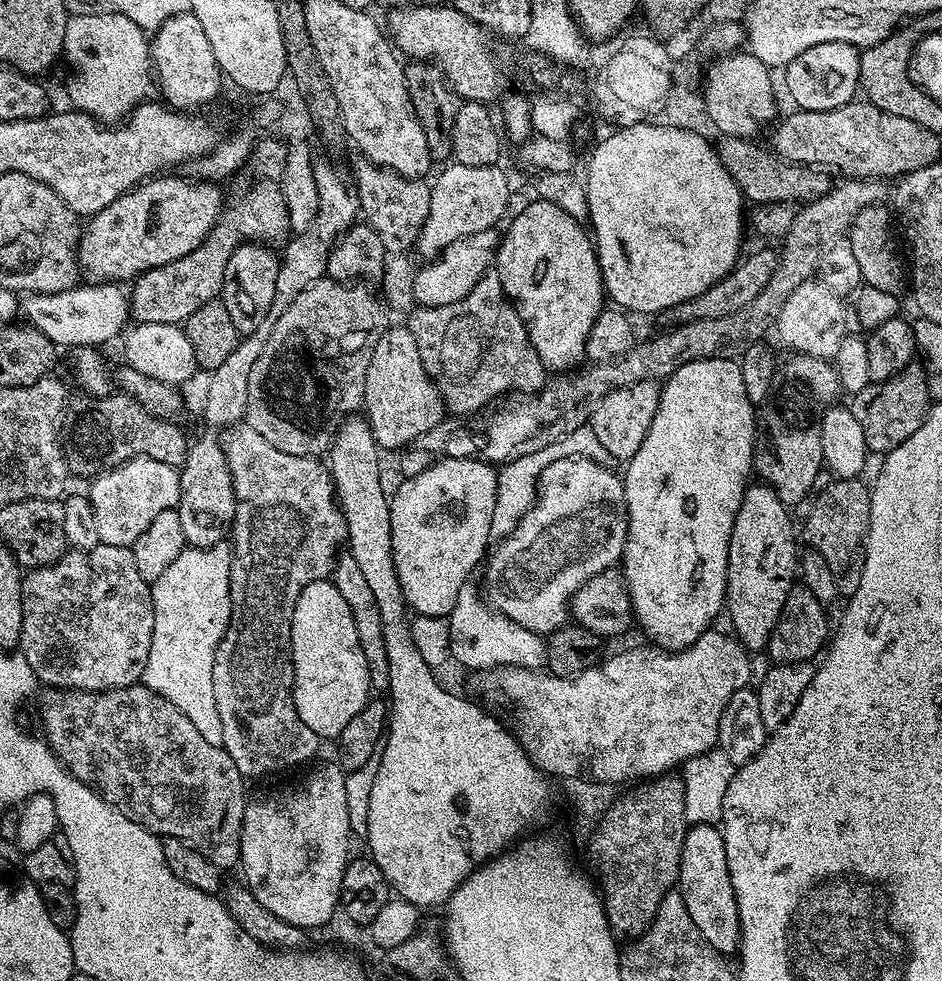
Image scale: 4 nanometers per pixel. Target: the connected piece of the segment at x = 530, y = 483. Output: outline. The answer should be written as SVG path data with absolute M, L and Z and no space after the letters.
M585 426L564 440L554 442L542 450L534 450L534 454L525 454L522 458L514 458L497 471L498 494L494 502L494 522L490 522L490 534L493 541L505 540L518 526L522 517L532 509L538 495L542 470L546 470L546 466L550 466L550 462L558 462L567 456L587 456L589 460L597 462L604 462L609 459L608 451L604 449L602 442L598 442L598 438L593 434L591 427Z

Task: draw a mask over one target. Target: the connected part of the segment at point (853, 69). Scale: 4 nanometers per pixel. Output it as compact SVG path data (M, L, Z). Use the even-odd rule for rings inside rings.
M822 42L810 46L808 50L802 50L798 58L788 63L784 74L788 92L796 103L793 105L799 111L834 110L843 104L851 104L857 95L860 82L860 52L853 44L846 42Z

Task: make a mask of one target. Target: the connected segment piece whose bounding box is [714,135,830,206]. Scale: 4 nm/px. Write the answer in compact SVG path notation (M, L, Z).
M721 135L715 141L714 147L722 166L734 178L734 182L740 187L741 194L745 201L753 205L761 204L787 204L791 205L792 200L807 202L821 196L830 187L828 181L829 173L825 169L815 167L810 164L792 164L788 160L782 160L775 152L767 147L759 148L752 138L743 136Z

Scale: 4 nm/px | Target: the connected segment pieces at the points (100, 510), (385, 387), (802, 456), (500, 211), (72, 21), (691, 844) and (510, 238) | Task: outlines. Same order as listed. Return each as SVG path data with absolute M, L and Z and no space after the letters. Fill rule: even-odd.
M139 456L119 464L108 472L102 472L91 481L92 489L86 492L98 518L98 534L102 544L131 548L132 543L154 522L162 510L176 507L180 501L180 473L173 465L158 462L154 458Z
M390 326L384 331L382 338L378 338L378 346L374 346L366 378L374 382L374 392L376 388L374 431L376 443L381 449L400 450L411 445L422 434L426 434L430 426L438 426L438 422L446 415L444 400L430 374L426 372L426 366L422 366L418 342L414 342L414 334L410 334L406 326Z
M792 352L777 363L768 397L758 408L754 472L776 491L785 506L798 503L804 496L804 488L817 487L816 479L824 468L820 423L825 406L835 405L839 396L842 396L840 379L829 361Z
M455 162L449 163L444 173L431 185L430 210L422 225L420 236L416 240L415 251L420 251L424 258L435 258L450 242L460 236L478 234L478 230L496 228L508 208L508 180L504 177L503 167L500 166L462 166Z
M107 11L69 15L64 56L76 71L72 85L68 88L71 107L93 116L105 126L112 126L123 121L136 105L145 103L151 97L148 95L154 92L154 78L146 76L154 76L154 73L146 72L146 68L152 68L150 40L146 33L121 12ZM84 82L98 84L98 92L102 88L106 94L84 94Z
M694 824L689 827L682 842L678 891L686 902L686 910L690 910L690 918L694 918L694 926L698 926L698 934L702 934L721 956L731 957L731 952L733 955L740 946L740 919L730 870L726 866L724 833L717 825Z
M539 198L533 201L513 218L508 229L503 229L500 246L496 250L494 271L502 282L502 290L522 318L530 334L530 342L534 350L538 350L538 358L542 358L545 369L563 374L575 369L585 359L586 338L590 338L590 328L606 307L604 279L600 273L593 237L586 231L585 225L570 218L566 210L558 210L554 202Z

